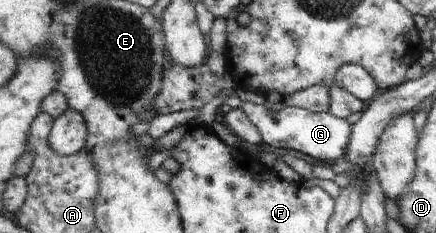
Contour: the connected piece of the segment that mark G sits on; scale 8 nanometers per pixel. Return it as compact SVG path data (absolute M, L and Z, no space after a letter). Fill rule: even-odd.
M244 102L240 109L246 117L259 129L263 142L274 147L295 150L310 156L319 162L339 162L347 156L353 125L348 120L340 119L331 113L314 113L299 107L284 107L272 112L266 106Z

